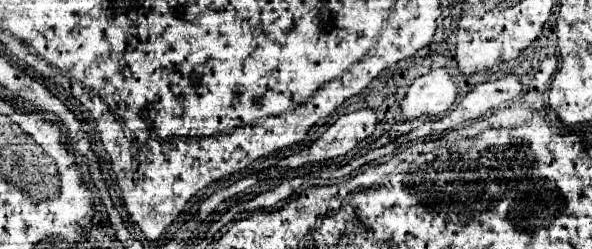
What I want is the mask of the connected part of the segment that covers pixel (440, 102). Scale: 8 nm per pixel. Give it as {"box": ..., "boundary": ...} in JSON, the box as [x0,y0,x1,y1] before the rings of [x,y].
{"box":[400,69,456,121],"boundary":[[[434,69],[422,77],[418,77],[406,91],[404,101],[400,103],[400,121],[414,121],[414,119],[424,119],[424,115],[434,117],[446,113],[452,103],[456,101],[456,85],[452,83],[452,77],[446,69]]]}

